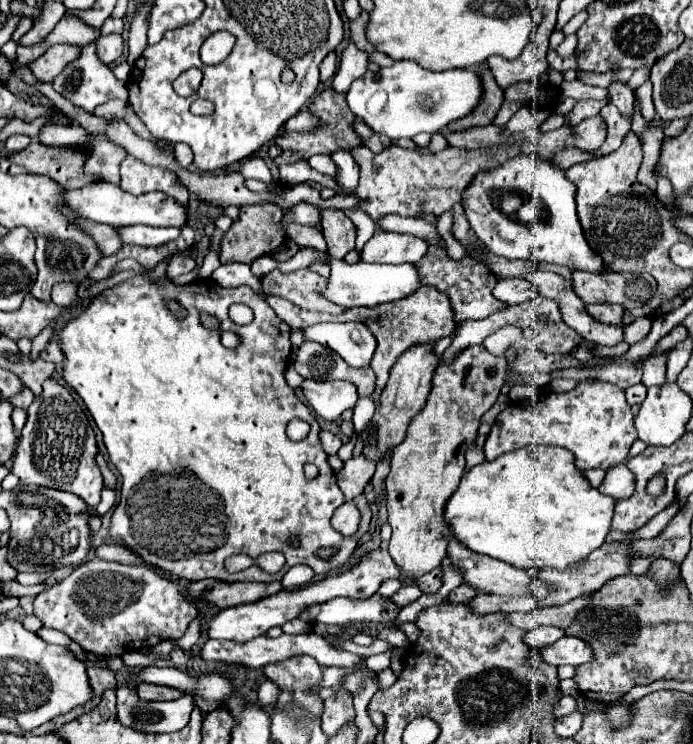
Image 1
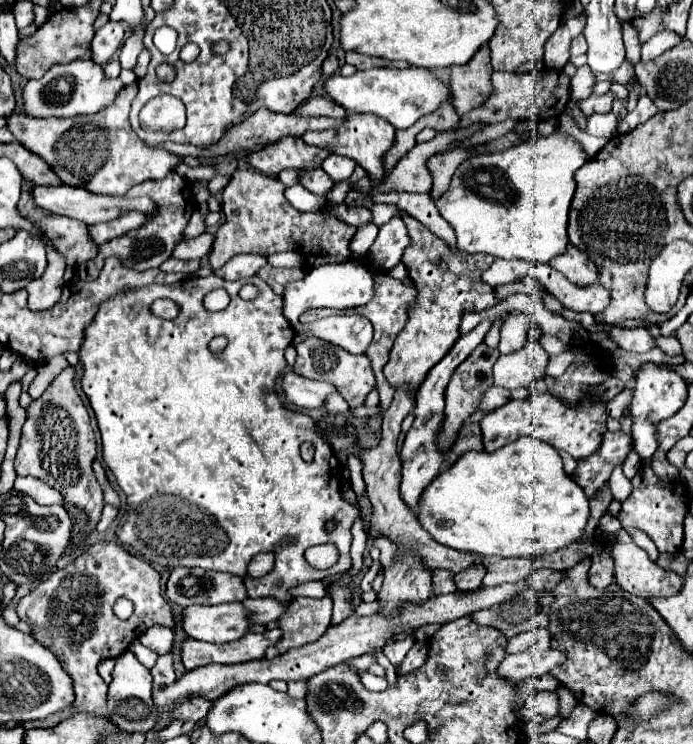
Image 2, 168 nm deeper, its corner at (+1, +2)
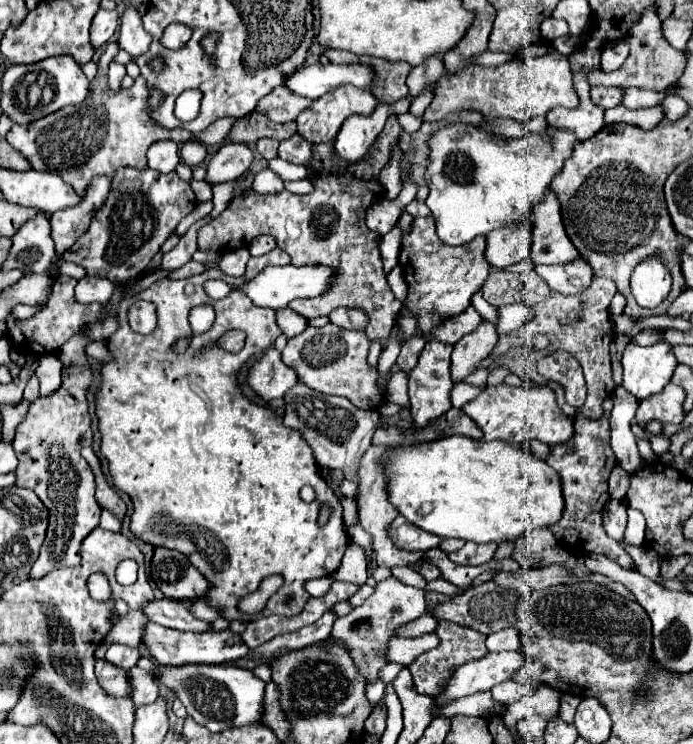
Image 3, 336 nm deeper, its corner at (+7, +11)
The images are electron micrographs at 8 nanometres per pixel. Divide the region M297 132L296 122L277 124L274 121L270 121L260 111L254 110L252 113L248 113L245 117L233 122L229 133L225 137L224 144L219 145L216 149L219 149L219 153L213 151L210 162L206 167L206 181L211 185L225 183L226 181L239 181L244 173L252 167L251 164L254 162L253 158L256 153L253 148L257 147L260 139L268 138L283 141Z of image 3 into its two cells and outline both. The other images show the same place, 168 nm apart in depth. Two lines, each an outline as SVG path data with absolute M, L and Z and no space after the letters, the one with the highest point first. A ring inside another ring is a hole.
M254 110L233 122L225 142L239 142L255 148L260 139L283 141L297 132L296 122L277 124L270 121L264 113Z
M224 142L213 151L208 163L206 181L211 185L225 183L226 181L239 181L254 162L256 153L253 147L239 142Z

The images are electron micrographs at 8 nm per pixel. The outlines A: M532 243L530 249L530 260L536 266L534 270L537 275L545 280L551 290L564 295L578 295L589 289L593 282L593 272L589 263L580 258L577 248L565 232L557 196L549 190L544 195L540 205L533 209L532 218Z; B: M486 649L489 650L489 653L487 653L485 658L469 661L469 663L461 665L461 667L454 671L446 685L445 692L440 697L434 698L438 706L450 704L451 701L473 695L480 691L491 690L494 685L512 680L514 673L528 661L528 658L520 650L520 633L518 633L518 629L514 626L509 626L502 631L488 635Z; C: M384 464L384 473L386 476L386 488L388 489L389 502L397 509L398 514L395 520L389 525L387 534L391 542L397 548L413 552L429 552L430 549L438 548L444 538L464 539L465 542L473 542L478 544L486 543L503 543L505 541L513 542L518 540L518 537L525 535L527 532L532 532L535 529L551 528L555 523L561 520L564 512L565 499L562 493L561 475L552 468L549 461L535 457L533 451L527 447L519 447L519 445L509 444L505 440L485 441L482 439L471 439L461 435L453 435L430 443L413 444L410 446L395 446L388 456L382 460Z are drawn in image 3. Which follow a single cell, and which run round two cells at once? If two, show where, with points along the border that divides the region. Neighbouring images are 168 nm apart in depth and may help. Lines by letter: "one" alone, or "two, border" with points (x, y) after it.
A: two, border (580, 258), (559, 264), (542, 263), (536, 265)
B: two, border (519, 650), (510, 649), (489, 652)
C: two, border (398, 514), (401, 514), (419, 528), (443, 538)

